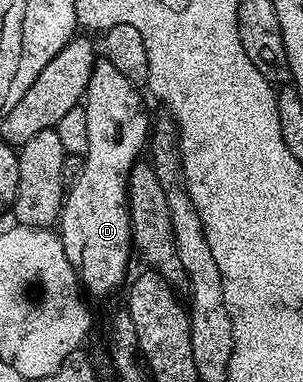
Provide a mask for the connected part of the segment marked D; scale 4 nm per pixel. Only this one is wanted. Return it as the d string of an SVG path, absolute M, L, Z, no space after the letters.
M100 58L92 66L87 92L82 99L89 141L87 151L83 155L85 167L82 168L82 174L67 187L64 206L60 209L58 230L64 240L64 251L68 253L78 271L81 287L89 295L108 294L120 285L123 287L129 277L128 257L133 257L134 247L128 211L128 177L133 166L141 161L143 154L140 153L143 150L145 153L150 142L148 114L144 111L144 102L137 90L137 85L127 80L118 68L114 68L114 64L106 58Z

